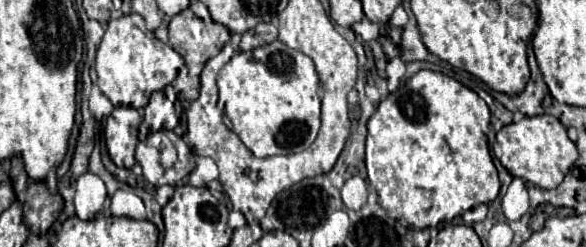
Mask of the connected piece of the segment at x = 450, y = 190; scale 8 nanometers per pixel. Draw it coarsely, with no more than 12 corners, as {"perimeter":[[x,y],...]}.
{"perimeter":[[417,72],[367,122],[379,204],[407,228],[495,200],[491,112]]}

